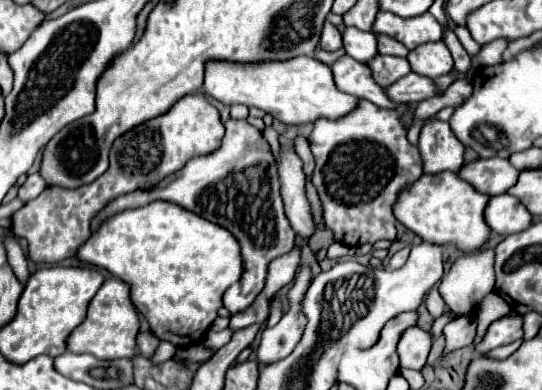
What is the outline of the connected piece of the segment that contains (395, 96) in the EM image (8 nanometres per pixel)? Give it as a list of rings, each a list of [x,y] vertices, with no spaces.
[[[415,72],[403,76],[403,80],[397,80],[395,84],[391,84],[391,88],[385,90],[387,96],[391,96],[391,100],[395,100],[395,104],[409,104],[409,102],[421,102],[425,98],[431,98],[437,94],[437,88],[433,86],[431,78],[419,76]]]

